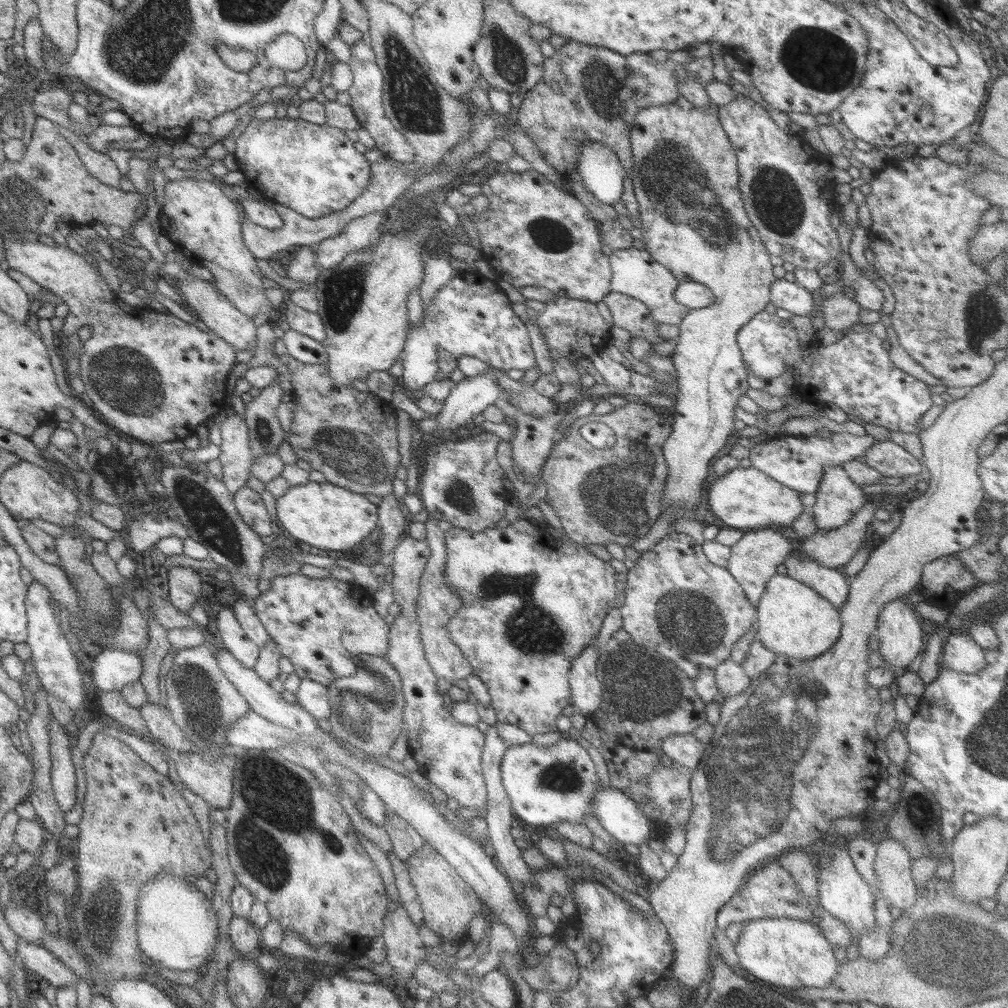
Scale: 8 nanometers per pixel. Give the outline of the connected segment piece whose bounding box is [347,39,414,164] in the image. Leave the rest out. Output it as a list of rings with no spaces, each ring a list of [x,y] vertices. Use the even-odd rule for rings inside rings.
[[[363,39],[357,41],[355,44],[348,45],[348,47],[350,55],[347,63],[353,77],[353,83],[347,90],[347,94],[349,95],[349,108],[353,111],[359,126],[363,130],[367,130],[369,136],[375,142],[375,148],[384,157],[401,164],[411,162],[414,157],[412,146],[407,142],[403,134],[401,134],[401,131],[398,131],[385,116],[381,100],[382,74],[380,68],[377,66],[370,44],[366,39]]]

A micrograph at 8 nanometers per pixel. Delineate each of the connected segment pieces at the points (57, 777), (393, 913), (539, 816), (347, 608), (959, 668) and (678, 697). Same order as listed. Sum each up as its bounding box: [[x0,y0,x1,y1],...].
[[48,719,76,813],[380,898,427,988],[500,739,600,829],[252,573,389,686],[940,635,985,674],[580,638,706,806]]

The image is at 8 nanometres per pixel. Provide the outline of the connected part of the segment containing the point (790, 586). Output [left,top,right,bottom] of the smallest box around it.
[754,574,840,660]

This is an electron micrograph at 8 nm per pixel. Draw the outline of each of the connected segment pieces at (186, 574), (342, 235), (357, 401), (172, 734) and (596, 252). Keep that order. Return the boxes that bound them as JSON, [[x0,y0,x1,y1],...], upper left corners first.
[[167,568,201,612],[315,212,385,269],[273,340,399,498],[139,702,191,756],[466,168,610,305]]

